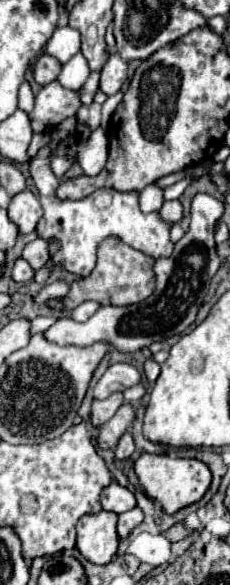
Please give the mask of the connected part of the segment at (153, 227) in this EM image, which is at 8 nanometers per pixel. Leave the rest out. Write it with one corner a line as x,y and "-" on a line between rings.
51,145
39,149
35,157
29,161
29,173
35,181
35,187
39,191
39,201
43,205
45,215
37,223
37,233
41,239
57,239
61,249
53,255
55,265
75,273
77,277
87,277
97,259
97,245
109,237
115,235
129,247
159,257
169,257
173,251
173,243
169,239
171,225
169,221
163,221
159,213
141,213
139,209
139,193
137,191
115,191
115,189
97,189
85,199
59,199
57,187
59,181
51,171

